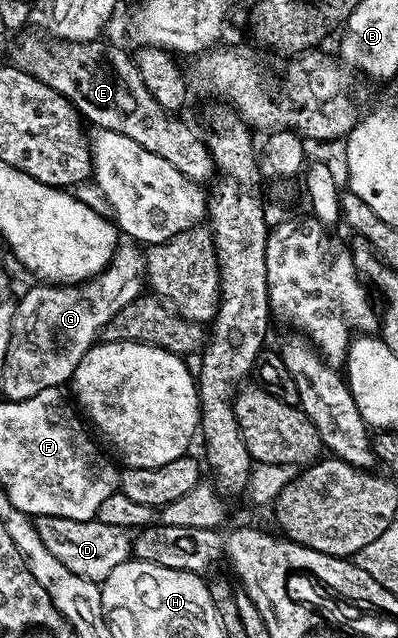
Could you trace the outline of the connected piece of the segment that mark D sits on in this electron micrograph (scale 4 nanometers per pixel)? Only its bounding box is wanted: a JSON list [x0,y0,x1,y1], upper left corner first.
[34,517,133,583]

